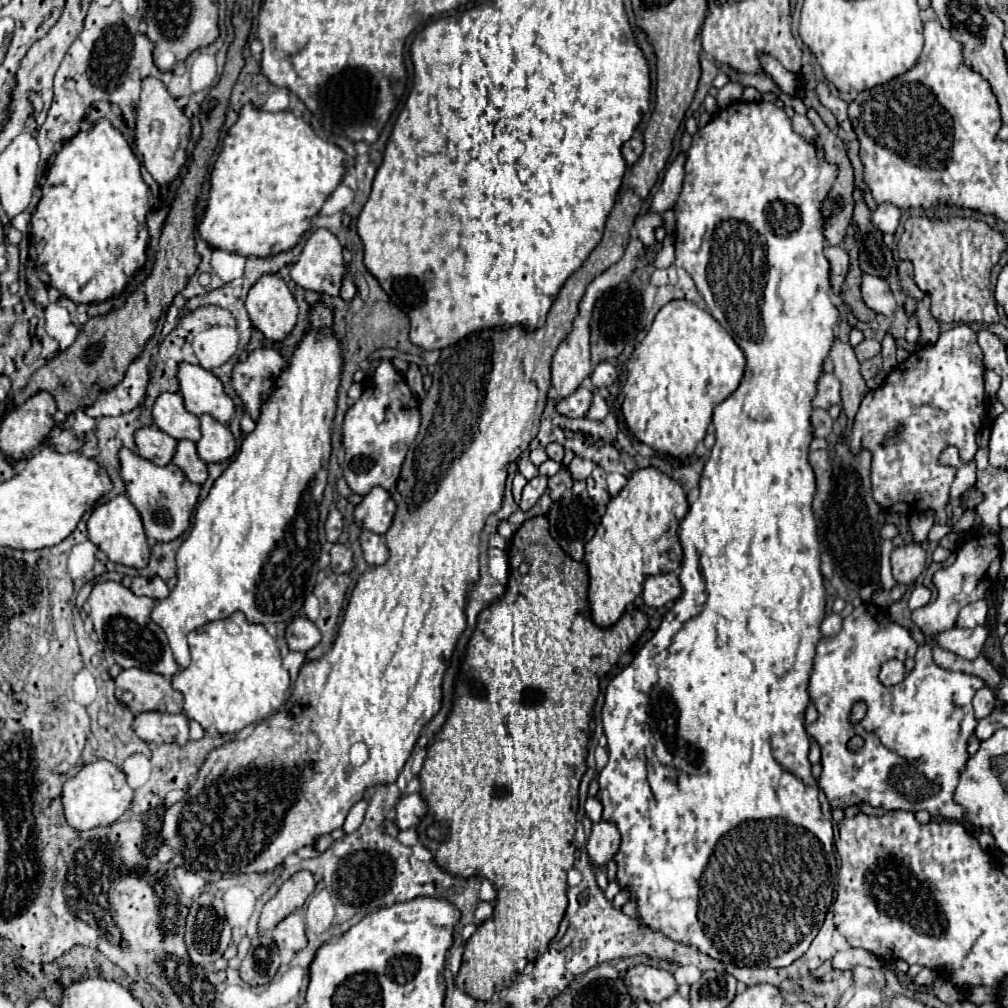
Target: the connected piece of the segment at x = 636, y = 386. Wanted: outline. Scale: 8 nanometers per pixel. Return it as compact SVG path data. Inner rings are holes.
M672 300L656 314L646 338L636 346L628 360L628 380L624 384L622 414L630 432L656 452L670 456L690 456L700 440L704 440L714 408L724 402L742 382L746 356L734 338L702 308L688 300Z

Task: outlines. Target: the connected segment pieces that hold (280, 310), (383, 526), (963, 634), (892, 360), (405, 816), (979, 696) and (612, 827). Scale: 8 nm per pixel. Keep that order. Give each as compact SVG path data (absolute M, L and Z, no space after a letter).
M262 276L246 298L248 316L268 340L282 342L298 322L298 304L280 276Z
M374 488L354 510L354 522L362 530L386 534L396 512L396 502L384 488Z
M984 626L952 628L950 632L942 632L942 634L934 636L934 640L942 648L948 648L950 652L954 652L966 660L976 660L982 654L986 638L988 638L988 632Z
M890 334L882 340L882 358L884 358L884 372L892 372L896 368L896 342Z
M414 792L414 794L406 794L400 798L400 802L396 804L396 824L400 830L408 830L420 824L420 820L426 816L428 812L428 804L426 800Z
M986 686L980 688L974 696L974 714L976 714L976 718L980 720L980 718L990 716L992 710L994 710L994 702L996 702L996 698L990 692L990 688L986 688Z
M600 820L592 826L592 834L588 838L588 854L596 866L606 864L618 852L618 846L620 846L620 832L614 822Z

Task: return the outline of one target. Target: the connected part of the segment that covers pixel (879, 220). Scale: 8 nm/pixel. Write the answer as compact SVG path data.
M880 204L876 212L872 212L872 224L880 232L890 232L894 234L898 224L900 224L900 210L894 208L892 204Z

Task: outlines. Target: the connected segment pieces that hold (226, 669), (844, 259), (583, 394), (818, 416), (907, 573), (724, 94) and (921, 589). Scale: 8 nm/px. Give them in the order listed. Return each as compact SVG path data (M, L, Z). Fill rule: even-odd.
M236 612L226 620L216 620L190 632L188 644L192 662L174 676L172 688L184 694L184 714L204 730L214 726L218 734L234 734L286 708L290 674L284 670L284 658L292 651L281 654L286 652L284 638L271 636L260 624L248 624L242 612Z
M826 246L824 248L824 254L832 266L830 270L830 282L832 282L832 290L834 294L842 294L842 284L844 284L844 278L848 274L848 268L850 268L850 262L848 262L848 252L842 248L842 246Z
M580 386L574 394L570 394L568 398L560 400L556 404L556 410L568 418L582 418L586 416L586 412L590 410L590 404L592 404L592 390Z
M816 408L812 414L812 428L814 428L814 436L826 438L832 432L832 418L826 410Z
M908 544L892 550L892 574L898 584L912 584L926 568L926 552L920 546Z
M728 82L724 88L718 90L716 100L718 100L718 106L720 106L720 108L726 108L726 106L730 106L732 102L740 100L740 96L742 96L742 84L740 84L740 82Z
M918 584L914 590L912 590L912 594L910 594L910 602L908 602L908 606L910 606L910 610L916 610L916 608L920 608L920 606L926 606L928 602L930 602L930 590L926 588L926 586L922 586L922 584Z

